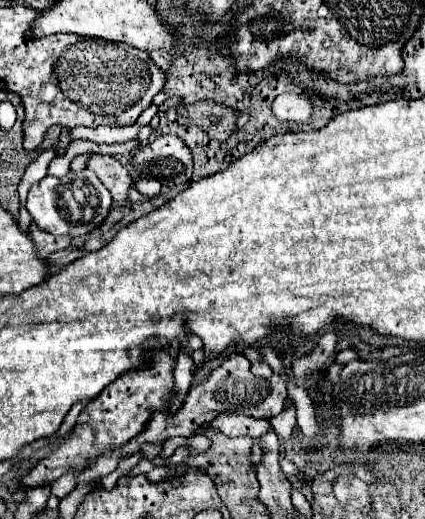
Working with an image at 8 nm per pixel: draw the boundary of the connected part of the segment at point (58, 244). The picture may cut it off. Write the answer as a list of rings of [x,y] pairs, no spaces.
[[[35,224],[29,226],[27,234],[31,236],[31,240],[35,242],[35,252],[37,252],[37,258],[47,258],[49,254],[57,252],[57,250],[63,250],[71,244],[71,236],[53,236],[53,234],[47,234],[47,232],[41,232],[37,230]]]

